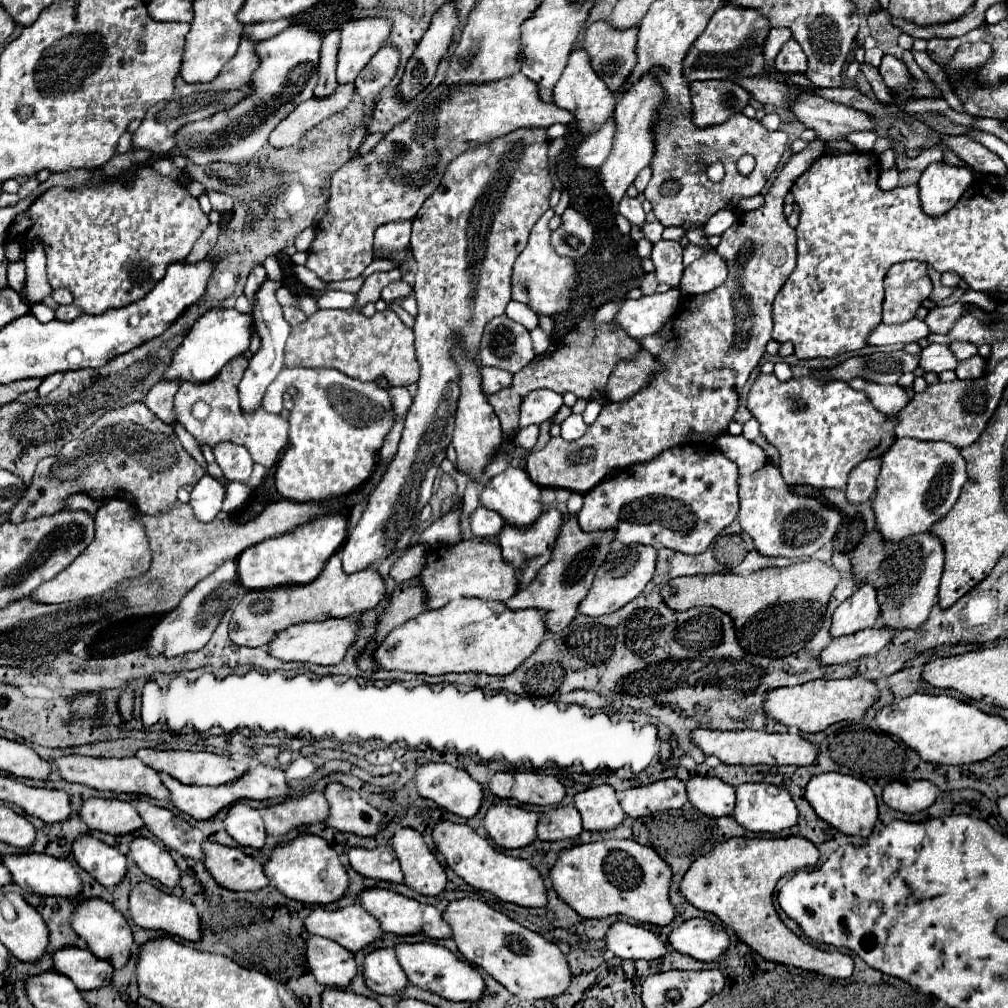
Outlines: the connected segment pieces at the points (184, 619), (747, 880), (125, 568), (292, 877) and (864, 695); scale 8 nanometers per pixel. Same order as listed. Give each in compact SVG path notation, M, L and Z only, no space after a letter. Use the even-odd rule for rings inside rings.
M225 562L213 574L209 574L205 580L197 582L193 586L193 590L187 592L187 596L181 600L181 604L175 610L171 610L169 614L163 616L163 620L153 628L153 632L149 636L149 642L145 646L147 654L153 658L155 656L173 658L173 656L179 656L185 652L201 650L209 642L209 638L215 632L223 614L237 600L239 592L241 592L239 574L237 574L237 570L233 570L233 562Z
M801 836L775 840L731 838L729 842L719 844L709 856L701 856L691 864L683 876L681 892L695 908L719 916L725 926L733 928L735 934L765 960L817 972L829 978L849 978L855 968L855 962L849 954L823 952L811 946L781 922L773 906L773 892L777 882L785 874L815 866L817 862L817 848Z
M107 500L105 506L99 508L95 518L95 540L61 574L37 586L37 590L29 594L29 598L41 604L61 604L101 596L119 582L123 582L125 578L145 574L149 566L151 566L151 548L147 542L145 526L141 526L135 506L125 500Z
M313 834L299 836L287 844L279 844L265 864L265 874L271 878L271 884L279 888L287 898L305 904L325 906L337 902L347 894L349 888L349 876L339 860L339 854L323 838Z
M867 678L845 680L813 680L801 686L779 688L765 694L765 712L789 726L791 732L821 732L831 724L851 720L859 722L867 710L879 700L879 688Z

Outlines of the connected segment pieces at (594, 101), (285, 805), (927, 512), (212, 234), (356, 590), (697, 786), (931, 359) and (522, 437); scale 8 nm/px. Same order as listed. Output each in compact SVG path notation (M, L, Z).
M577 48L569 56L569 62L567 62L557 86L555 86L553 102L559 108L565 108L565 110L569 110L575 116L577 130L583 136L589 136L589 134L597 132L599 126L603 126L613 116L615 106L617 106L617 100L615 100L613 92L609 92L605 82L601 82L601 78L597 78L597 74L591 70L591 62L589 62L587 52L583 48Z
M309 792L299 798L289 798L281 804L269 806L263 814L265 828L273 836L289 834L301 826L325 822L329 816L329 802L323 792Z
M897 438L883 454L883 466L877 478L877 494L873 498L877 532L885 542L899 542L907 536L929 532L953 508L965 480L965 460L953 444Z
M209 224L205 228L205 232L199 236L199 240L195 242L193 250L189 252L189 256L185 258L185 262L193 264L193 262L199 262L199 260L205 260L207 254L211 252L211 248L215 246L217 242L217 236L219 236L219 226L217 224Z
M335 554L329 558L319 578L313 580L311 584L279 586L269 590L249 590L231 616L229 636L237 646L251 646L251 648L267 646L267 642L271 642L277 632L285 630L291 624L357 616L369 608L375 608L381 602L383 594L385 594L385 586L379 572L367 568L363 572L347 576L341 568L339 554Z
M693 776L687 784L691 804L707 816L729 816L735 806L735 788L721 782L719 778Z
M929 344L921 352L921 362L919 366L925 372L945 372L945 370L955 370L959 366L959 360L953 358L953 352L945 344Z
M537 426L521 428L519 434L517 434L517 438L513 440L513 444L507 446L507 450L513 450L513 446L521 446L521 448L531 450L531 448L537 444L537 438L539 438L539 428L537 428Z

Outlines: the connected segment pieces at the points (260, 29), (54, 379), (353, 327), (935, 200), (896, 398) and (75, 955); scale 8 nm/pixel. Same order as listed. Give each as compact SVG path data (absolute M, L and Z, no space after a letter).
M285 18L285 20L277 20L277 22L269 22L269 24L253 24L253 26L245 26L243 28L243 36L249 38L249 40L267 40L275 34L279 34L281 30L285 30L291 22Z
M51 374L49 378L43 378L41 386L39 386L39 396L47 396L51 390L55 390L63 380L63 374Z
M329 309L319 310L309 316L307 322L291 328L291 336L285 346L285 366L287 368L335 368L351 378L369 382L385 378L389 386L409 386L417 384L421 376L421 366L415 356L413 330L401 322L393 310L375 312L371 318L363 316L359 310Z
M931 164L919 178L921 208L929 216L943 216L951 210L967 186L973 182L969 168L949 164Z
M853 378L847 382L851 388L855 390L861 390L865 392L871 402L875 404L877 410L885 412L885 414L893 414L893 412L899 412L901 408L905 408L905 404L909 402L909 396L907 392L893 384L893 386L883 386L883 384L871 384L871 382L863 382L859 378Z
M63 948L55 952L55 970L69 976L79 990L93 990L111 984L113 966L81 948Z

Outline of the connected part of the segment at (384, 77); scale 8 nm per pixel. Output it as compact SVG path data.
M383 46L371 62L361 70L361 74L355 80L357 92L365 100L365 106L375 104L375 96L393 80L393 74L397 72L401 54L393 46Z

